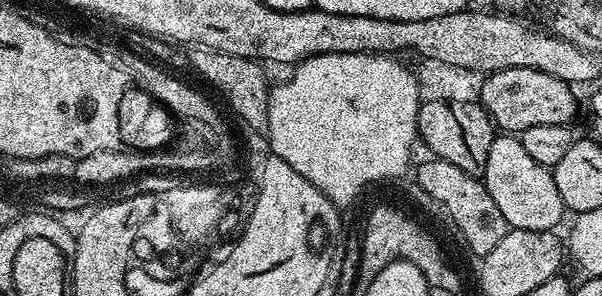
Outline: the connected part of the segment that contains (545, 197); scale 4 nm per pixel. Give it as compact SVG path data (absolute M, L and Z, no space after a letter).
M508 132L494 137L491 152L487 152L483 181L487 192L491 192L491 200L495 200L499 212L503 212L503 220L514 230L542 226L544 230L556 231L561 217L566 217L563 196L559 196L559 188L555 188L552 169L538 164L523 148L520 137Z

